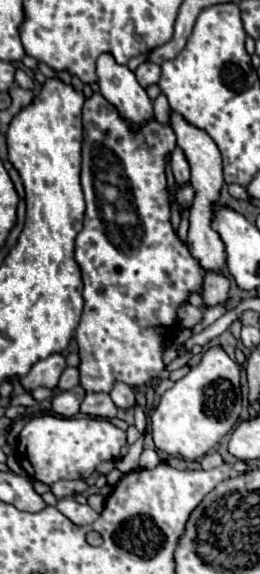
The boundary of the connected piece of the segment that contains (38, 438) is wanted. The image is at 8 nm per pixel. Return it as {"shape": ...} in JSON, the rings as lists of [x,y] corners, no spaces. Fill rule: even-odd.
{"shape":[[[39,416],[31,418],[17,442],[17,460],[23,470],[43,482],[53,484],[57,480],[77,480],[89,476],[95,466],[103,460],[117,460],[121,448],[127,444],[123,430],[101,418],[61,418],[61,416]]]}

